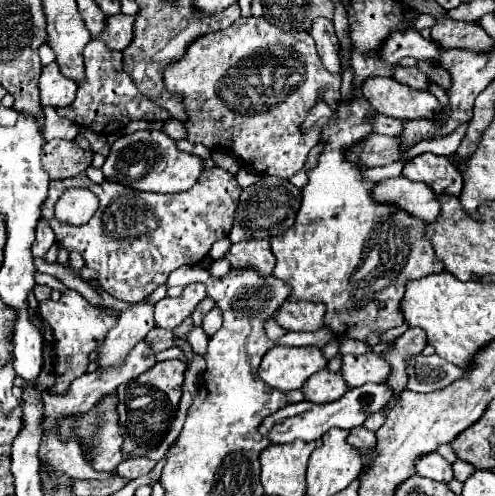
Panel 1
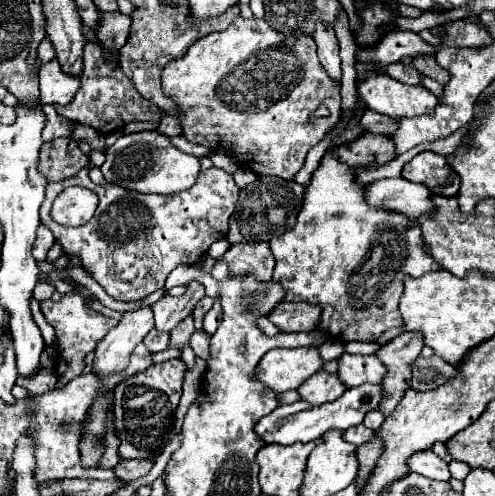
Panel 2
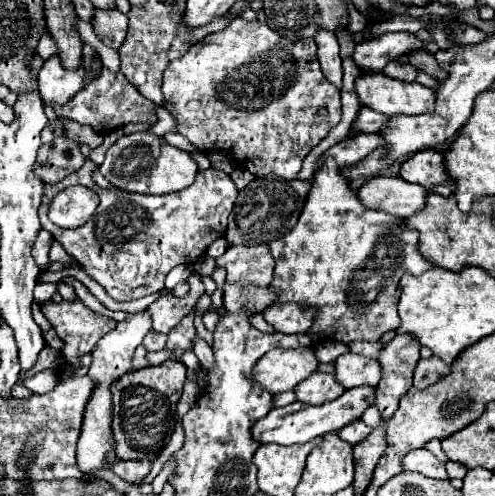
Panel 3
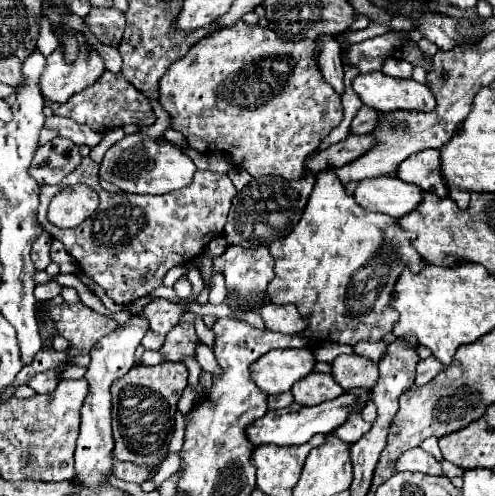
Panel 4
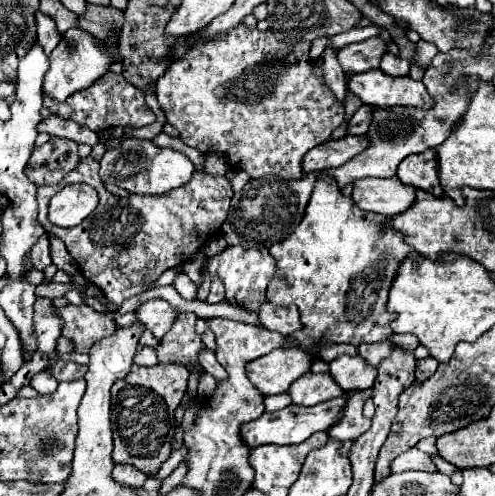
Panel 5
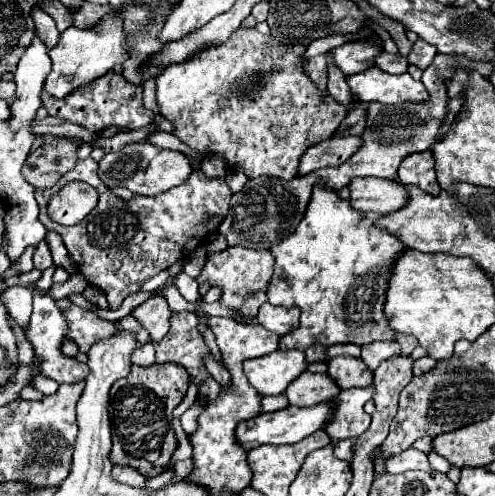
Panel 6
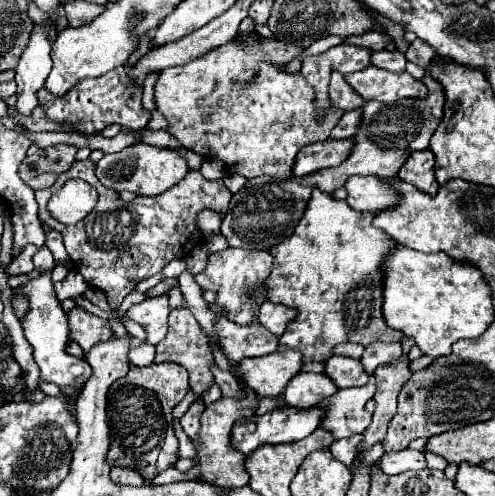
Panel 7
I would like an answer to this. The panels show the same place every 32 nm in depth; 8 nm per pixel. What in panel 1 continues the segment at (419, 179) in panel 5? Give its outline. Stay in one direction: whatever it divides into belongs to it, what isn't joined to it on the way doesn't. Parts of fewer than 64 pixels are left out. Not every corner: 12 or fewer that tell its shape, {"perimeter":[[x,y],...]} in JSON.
{"perimeter":[[446,156],[406,162],[402,176],[438,196],[458,196],[462,176]]}

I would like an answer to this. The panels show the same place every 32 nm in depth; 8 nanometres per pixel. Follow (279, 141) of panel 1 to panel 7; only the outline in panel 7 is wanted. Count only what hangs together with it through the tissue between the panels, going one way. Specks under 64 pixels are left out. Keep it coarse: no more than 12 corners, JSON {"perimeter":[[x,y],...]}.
{"perimeter":[[234,42],[160,72],[156,110],[184,148],[246,180],[290,178],[312,86],[302,48]]}

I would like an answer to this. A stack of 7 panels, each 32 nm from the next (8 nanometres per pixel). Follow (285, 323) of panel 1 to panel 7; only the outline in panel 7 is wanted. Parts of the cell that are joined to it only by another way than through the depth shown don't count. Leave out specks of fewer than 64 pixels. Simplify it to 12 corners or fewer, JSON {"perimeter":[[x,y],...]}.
{"perimeter":[[264,296],[258,322],[282,336],[296,310]]}

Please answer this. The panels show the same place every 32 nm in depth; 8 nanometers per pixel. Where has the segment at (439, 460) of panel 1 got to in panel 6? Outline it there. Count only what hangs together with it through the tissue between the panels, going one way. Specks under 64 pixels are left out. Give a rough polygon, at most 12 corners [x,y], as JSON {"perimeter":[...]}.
{"perimeter":[[408,448],[386,462],[388,474],[430,470],[424,452]]}

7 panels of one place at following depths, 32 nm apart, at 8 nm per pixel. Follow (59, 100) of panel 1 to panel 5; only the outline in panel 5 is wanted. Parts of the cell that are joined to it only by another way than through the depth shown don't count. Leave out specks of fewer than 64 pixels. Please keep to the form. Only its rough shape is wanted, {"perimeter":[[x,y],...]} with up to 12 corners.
{"perimeter":[[80,28],[50,52],[44,92],[54,100],[88,88],[120,62],[120,32]]}

